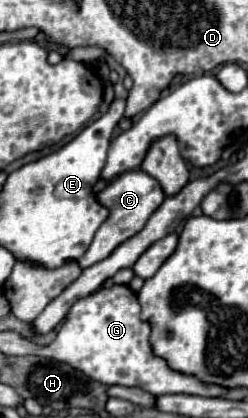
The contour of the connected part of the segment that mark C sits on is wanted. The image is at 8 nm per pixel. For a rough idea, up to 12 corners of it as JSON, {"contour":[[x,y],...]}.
{"contour":[[121,173],[95,195],[109,215],[81,269],[107,259],[165,201],[147,173]]}

